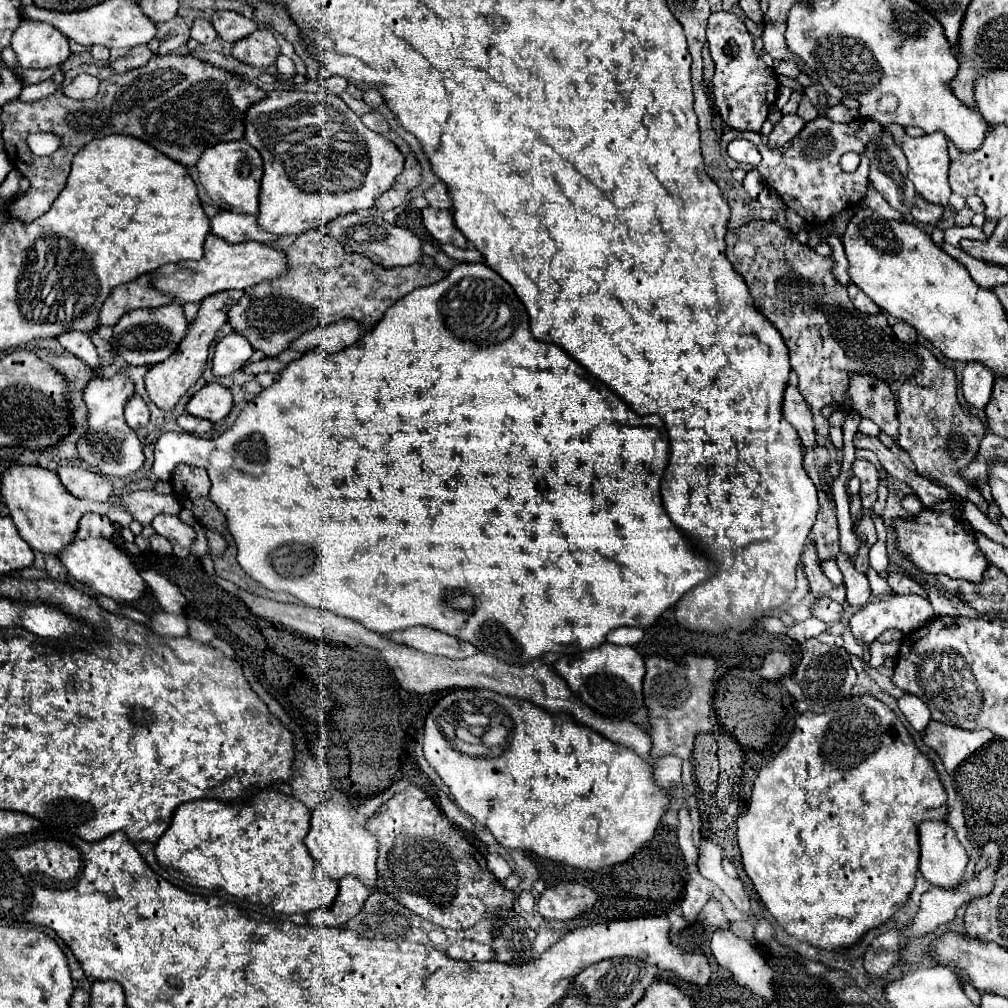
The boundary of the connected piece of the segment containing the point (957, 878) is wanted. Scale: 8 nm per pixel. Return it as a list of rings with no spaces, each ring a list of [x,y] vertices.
[[[922,822],[920,830],[920,872],[938,886],[952,890],[964,882],[968,854],[954,836],[948,822]]]

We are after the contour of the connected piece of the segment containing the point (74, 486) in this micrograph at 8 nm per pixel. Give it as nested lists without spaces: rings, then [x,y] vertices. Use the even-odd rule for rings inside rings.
[[[60,466],[56,470],[62,486],[80,500],[94,500],[94,502],[106,502],[112,494],[112,486],[106,478],[88,472],[78,466]]]

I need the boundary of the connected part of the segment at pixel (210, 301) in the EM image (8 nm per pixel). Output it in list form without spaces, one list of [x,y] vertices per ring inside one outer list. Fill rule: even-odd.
[[[228,290],[228,292],[218,292],[218,294],[212,294],[208,298],[204,298],[200,302],[200,308],[198,308],[198,316],[190,322],[188,326],[188,332],[186,336],[182,338],[182,342],[178,344],[176,352],[162,360],[160,364],[148,368],[146,376],[144,376],[144,382],[146,382],[146,390],[148,390],[148,396],[162,408],[162,410],[172,410],[176,406],[176,402],[186,394],[186,390],[200,378],[200,374],[204,372],[206,368],[206,358],[208,358],[208,346],[210,342],[214,340],[216,332],[226,324],[228,320],[228,310],[242,298],[242,290]]]

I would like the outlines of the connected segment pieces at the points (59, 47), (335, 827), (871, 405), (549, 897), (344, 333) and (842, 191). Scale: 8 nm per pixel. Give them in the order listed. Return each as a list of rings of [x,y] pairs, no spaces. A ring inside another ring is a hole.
[[[26,22],[12,36],[12,48],[24,68],[60,66],[70,58],[68,38],[50,24]]]
[[[330,800],[322,802],[312,814],[312,828],[304,838],[304,844],[316,858],[316,864],[322,866],[332,880],[342,880],[344,876],[356,876],[368,890],[374,890],[376,884],[376,838],[370,836],[362,824],[358,824],[352,814]]]
[[[854,372],[850,376],[848,392],[852,398],[852,408],[860,412],[860,416],[876,422],[880,430],[888,436],[898,436],[896,400],[892,396],[888,382],[870,374]]]
[[[560,882],[540,894],[538,912],[552,920],[572,920],[588,912],[598,900],[592,888],[576,882]]]
[[[344,318],[336,324],[320,326],[320,328],[314,328],[310,332],[306,332],[290,348],[300,350],[300,352],[308,352],[308,350],[314,350],[314,348],[322,346],[328,352],[338,352],[342,348],[348,348],[348,346],[356,344],[362,338],[364,332],[366,332],[366,328],[362,324],[358,324],[356,320]]]
[[[820,114],[816,120],[808,122],[800,136],[796,136],[796,140],[792,140],[792,144],[786,144],[784,148],[772,152],[764,142],[762,142],[762,136],[756,134],[756,132],[736,132],[736,130],[726,130],[720,138],[722,142],[722,158],[726,162],[726,166],[730,170],[736,170],[736,168],[742,168],[744,172],[752,170],[752,166],[746,166],[746,164],[738,164],[734,162],[728,154],[726,154],[726,146],[736,138],[736,134],[740,138],[746,138],[750,142],[756,144],[756,148],[760,150],[762,154],[762,162],[758,164],[758,172],[762,174],[764,182],[776,190],[782,198],[782,202],[796,210],[810,226],[818,226],[818,224],[824,224],[830,220],[830,216],[842,212],[844,208],[852,206],[852,204],[858,204],[864,194],[866,194],[866,188],[868,188],[868,172],[870,172],[870,160],[866,158],[866,146],[870,140],[860,140],[856,136],[856,130],[858,130],[858,122],[850,122],[850,124],[840,124],[840,122],[832,122],[828,116]],[[844,152],[856,152],[860,154],[860,166],[856,172],[852,174],[846,174],[840,170],[838,166],[838,158],[840,154]]]

